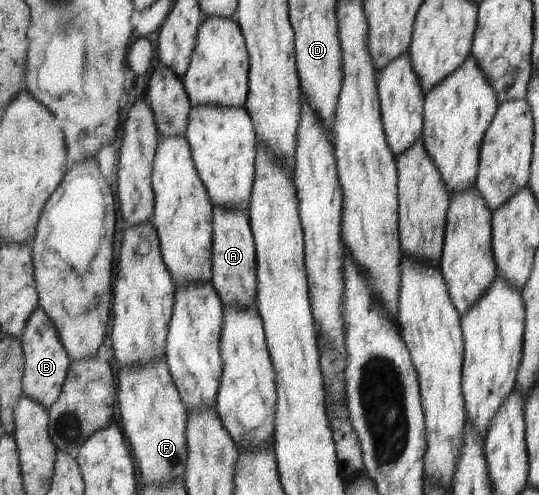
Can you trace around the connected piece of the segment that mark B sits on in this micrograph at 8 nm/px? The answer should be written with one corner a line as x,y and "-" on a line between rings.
41,307
29,318
21,340
26,355
24,393
50,410
64,392
64,383
73,361
61,341
55,322

